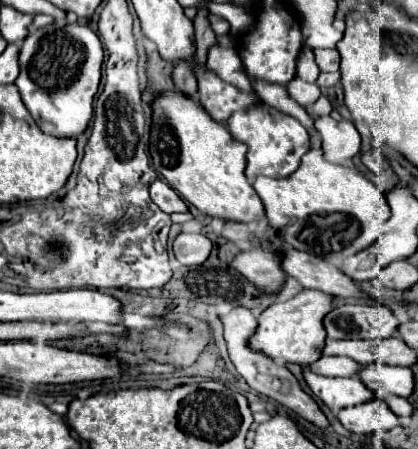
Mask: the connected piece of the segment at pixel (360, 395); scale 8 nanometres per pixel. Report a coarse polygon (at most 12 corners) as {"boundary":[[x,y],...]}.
{"boundary":[[302,369],[310,391],[334,413],[370,401],[358,377],[322,377]]}

